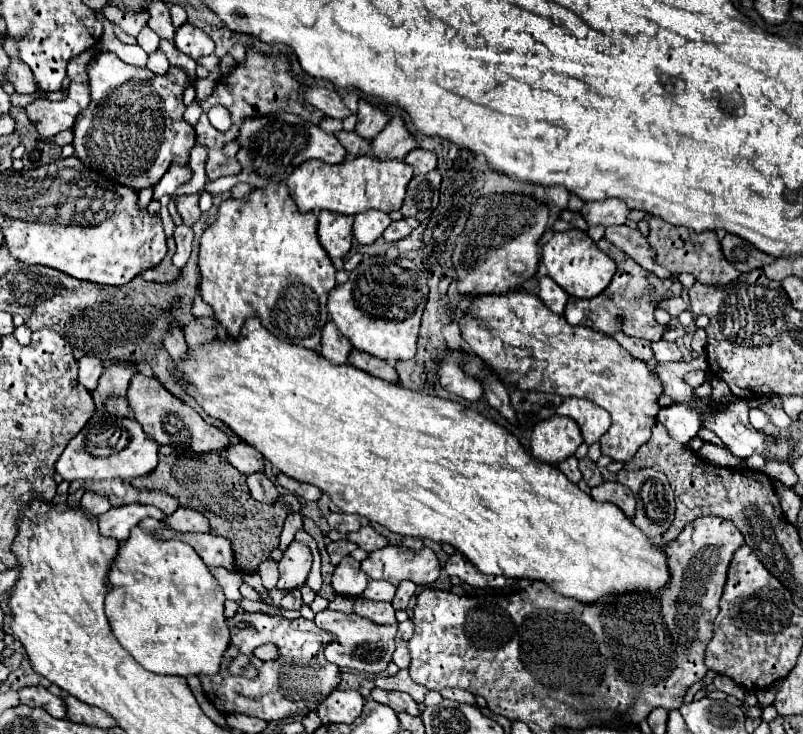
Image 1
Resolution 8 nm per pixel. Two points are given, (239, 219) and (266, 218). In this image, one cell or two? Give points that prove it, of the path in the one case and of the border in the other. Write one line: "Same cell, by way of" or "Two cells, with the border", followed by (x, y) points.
Same cell, by way of (254, 219)

